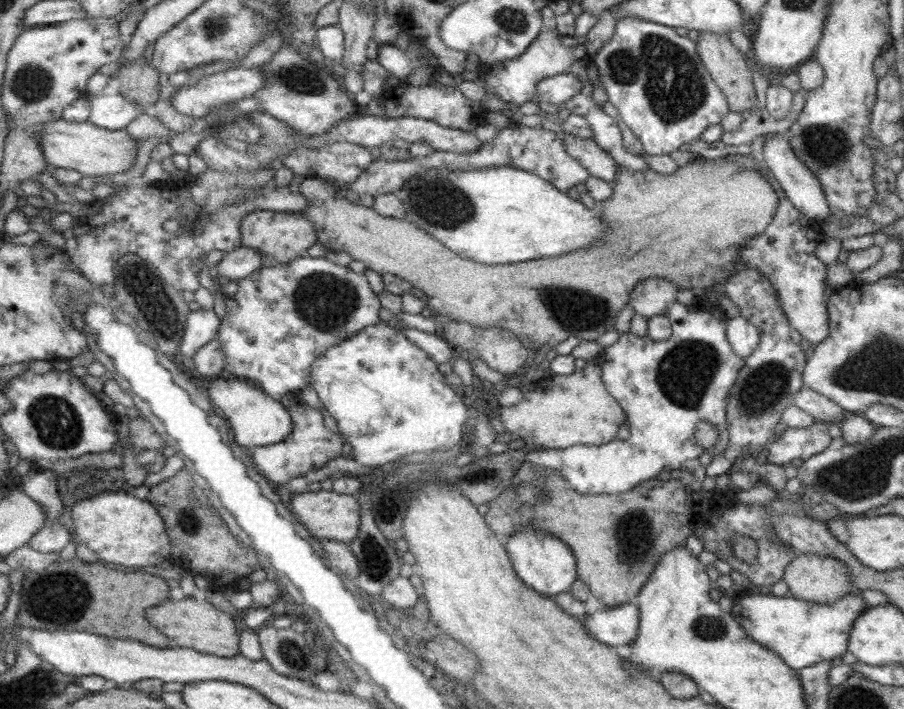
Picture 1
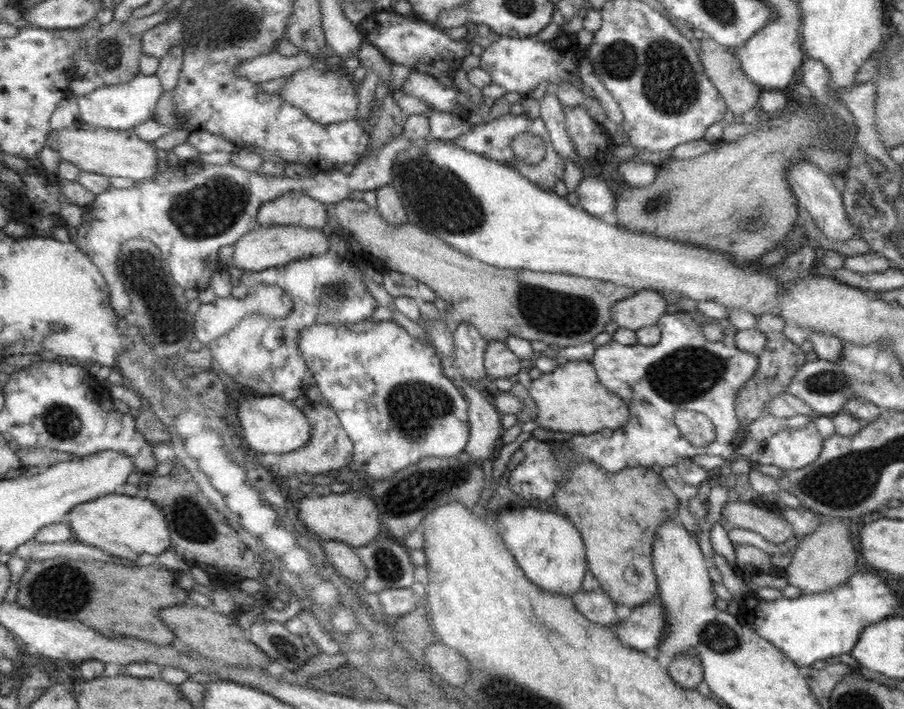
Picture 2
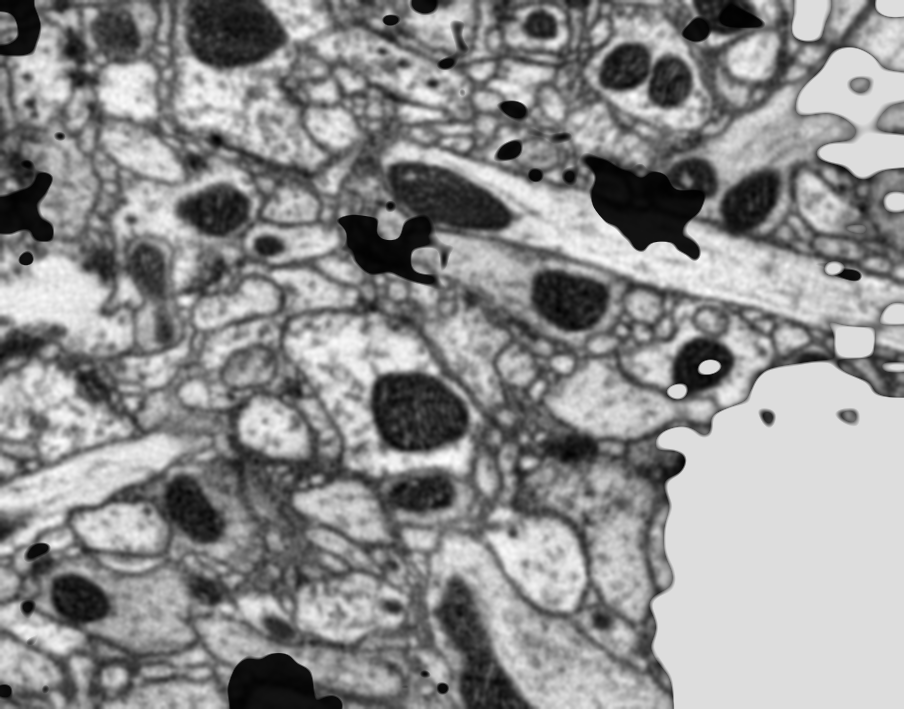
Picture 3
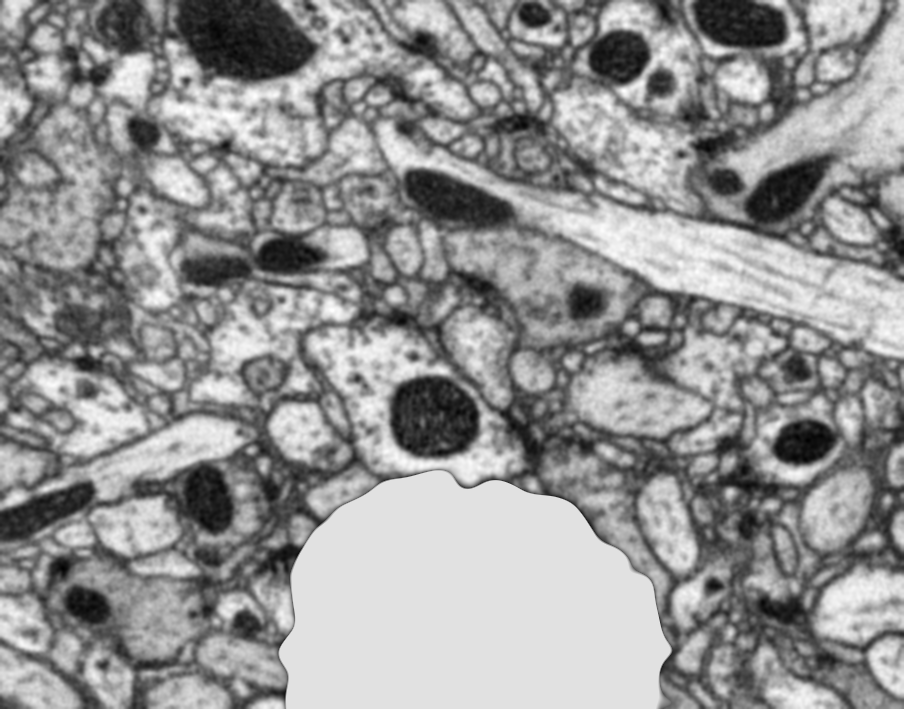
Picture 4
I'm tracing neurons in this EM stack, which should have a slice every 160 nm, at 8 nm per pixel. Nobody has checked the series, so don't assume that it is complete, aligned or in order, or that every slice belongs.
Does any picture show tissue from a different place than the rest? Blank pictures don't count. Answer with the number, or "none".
none

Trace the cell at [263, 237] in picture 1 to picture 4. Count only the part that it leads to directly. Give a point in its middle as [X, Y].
[298, 209]

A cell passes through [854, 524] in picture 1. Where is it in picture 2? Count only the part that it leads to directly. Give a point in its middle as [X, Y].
[894, 547]

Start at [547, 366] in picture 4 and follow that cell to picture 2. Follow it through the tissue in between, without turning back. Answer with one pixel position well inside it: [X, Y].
[499, 362]

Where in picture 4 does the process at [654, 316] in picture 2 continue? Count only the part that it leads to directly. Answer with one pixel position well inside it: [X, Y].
[654, 312]

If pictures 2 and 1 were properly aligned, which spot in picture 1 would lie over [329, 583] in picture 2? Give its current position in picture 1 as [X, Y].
[324, 577]

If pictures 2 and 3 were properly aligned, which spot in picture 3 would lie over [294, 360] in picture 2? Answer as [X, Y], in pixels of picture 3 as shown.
[282, 355]

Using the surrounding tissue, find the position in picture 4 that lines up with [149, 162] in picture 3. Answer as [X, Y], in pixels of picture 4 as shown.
[145, 169]

